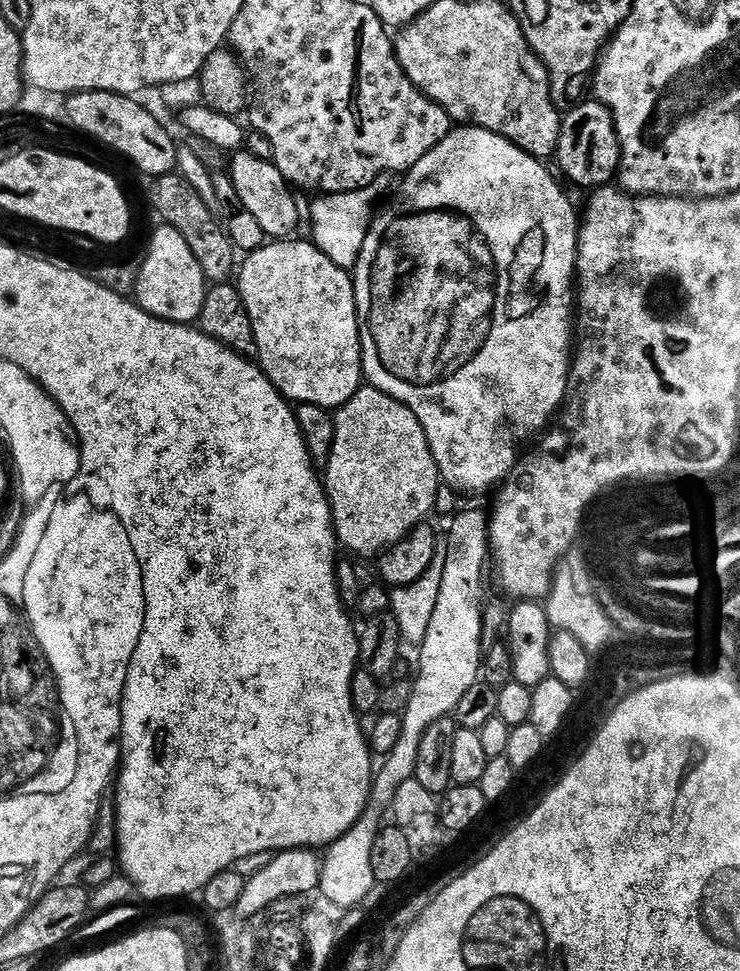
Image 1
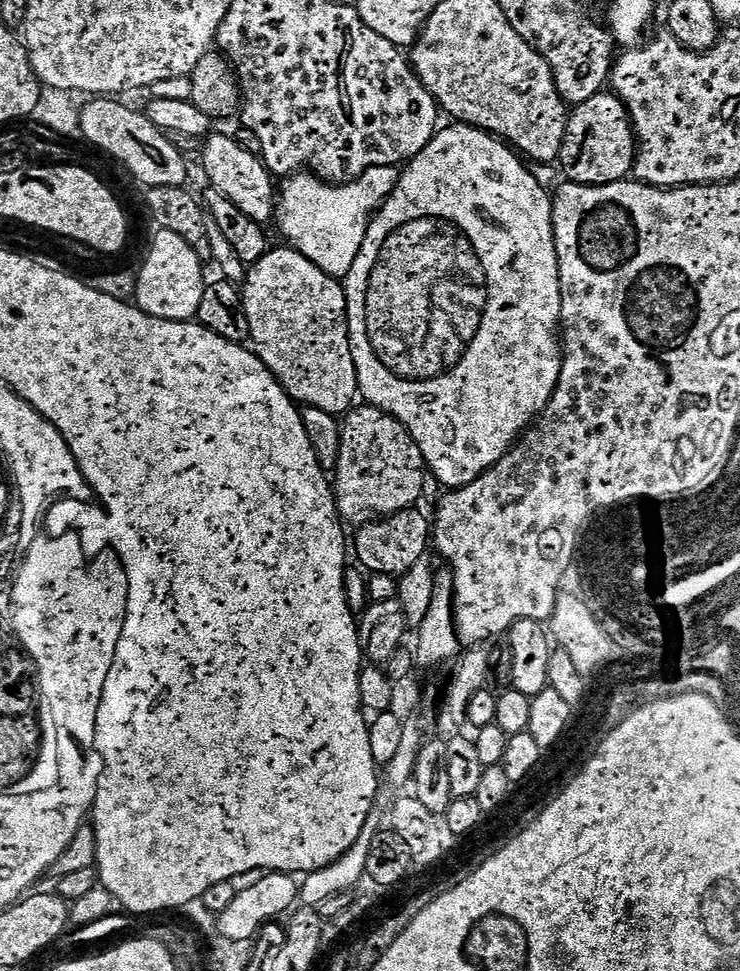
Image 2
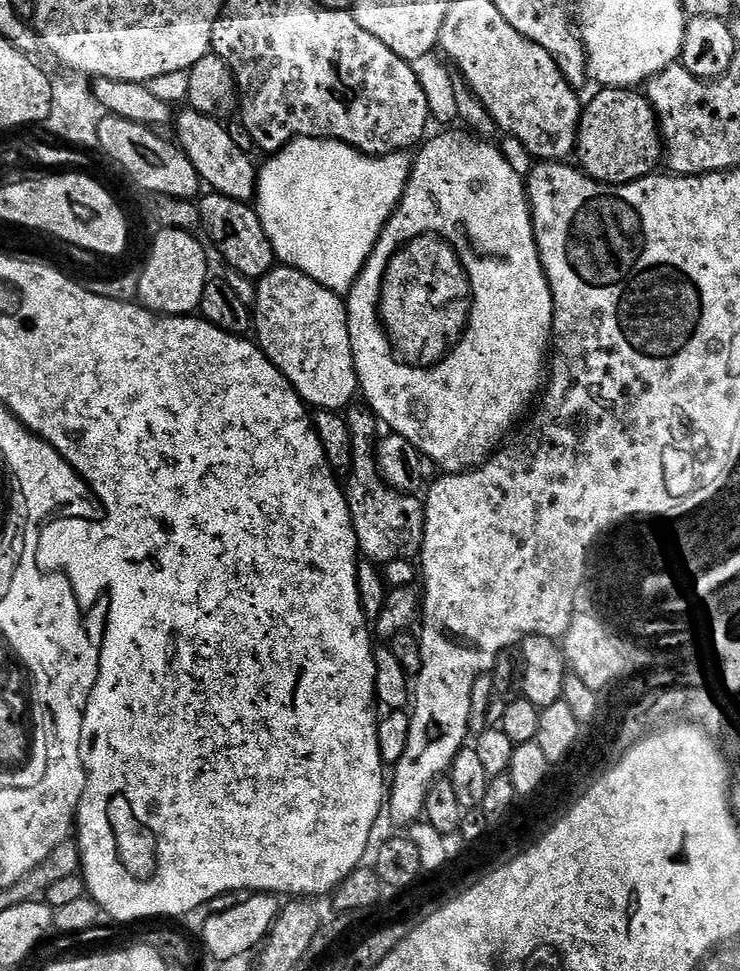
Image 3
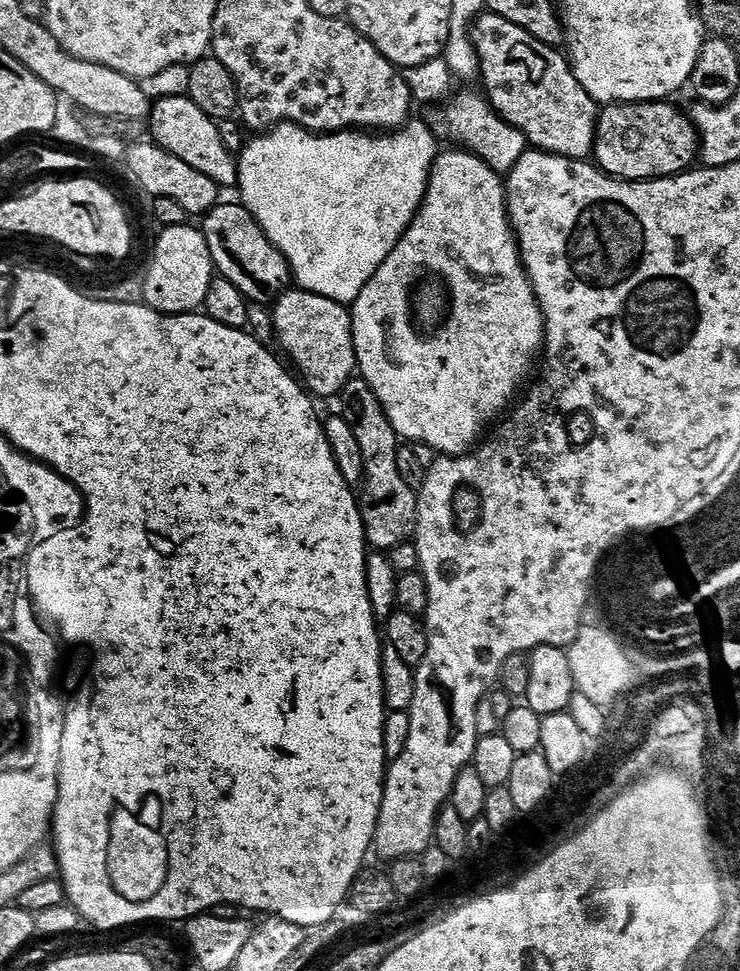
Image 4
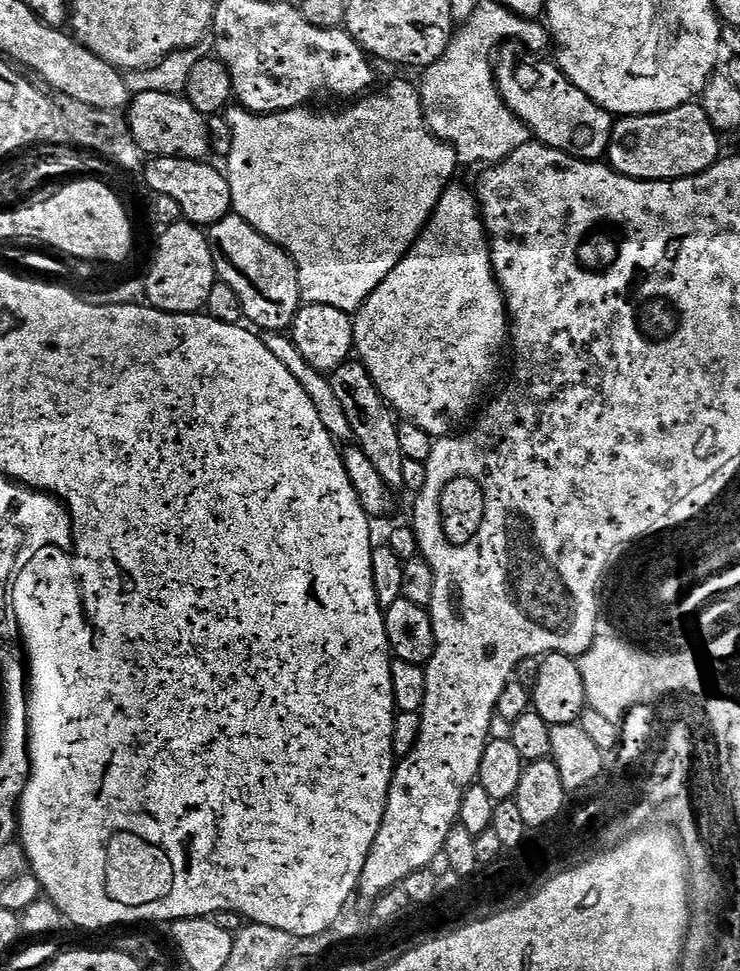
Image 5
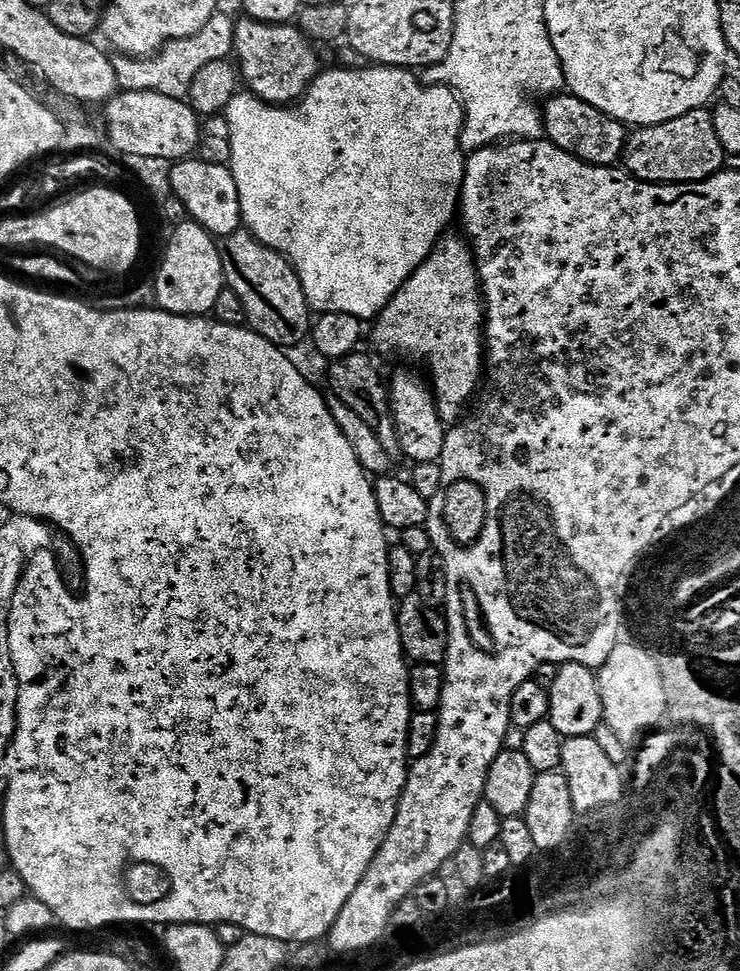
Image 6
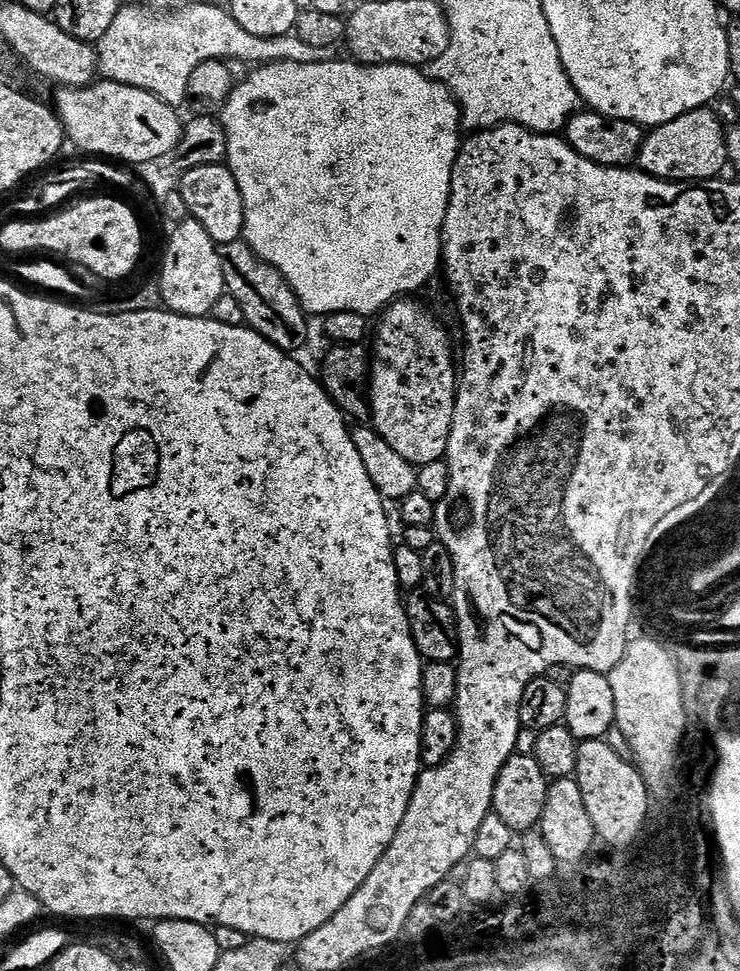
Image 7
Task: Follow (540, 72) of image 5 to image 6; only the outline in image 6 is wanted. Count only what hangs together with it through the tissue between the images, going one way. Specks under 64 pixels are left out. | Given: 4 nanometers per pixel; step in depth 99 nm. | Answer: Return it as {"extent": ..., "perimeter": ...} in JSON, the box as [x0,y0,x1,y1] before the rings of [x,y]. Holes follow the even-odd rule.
{"extent":[542,94,626,166],"perimeter":[[[557,94],[542,108],[544,136],[554,146],[566,150],[572,156],[584,160],[587,164],[612,166],[621,159],[626,143],[626,128],[619,120],[611,120],[602,110],[582,102],[582,98],[571,94]]]}

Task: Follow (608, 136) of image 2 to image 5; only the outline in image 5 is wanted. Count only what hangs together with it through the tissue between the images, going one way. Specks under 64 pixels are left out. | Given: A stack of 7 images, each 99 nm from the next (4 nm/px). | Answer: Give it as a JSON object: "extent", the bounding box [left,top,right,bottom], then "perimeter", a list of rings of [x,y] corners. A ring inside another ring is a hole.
{"extent":[606,102,722,180],"perimeter":[[[693,102],[658,114],[619,117],[612,125],[612,137],[606,160],[614,171],[635,180],[681,180],[702,174],[706,169],[716,165],[722,156],[720,140],[721,133],[717,132],[710,118],[706,118],[703,103]]]}

